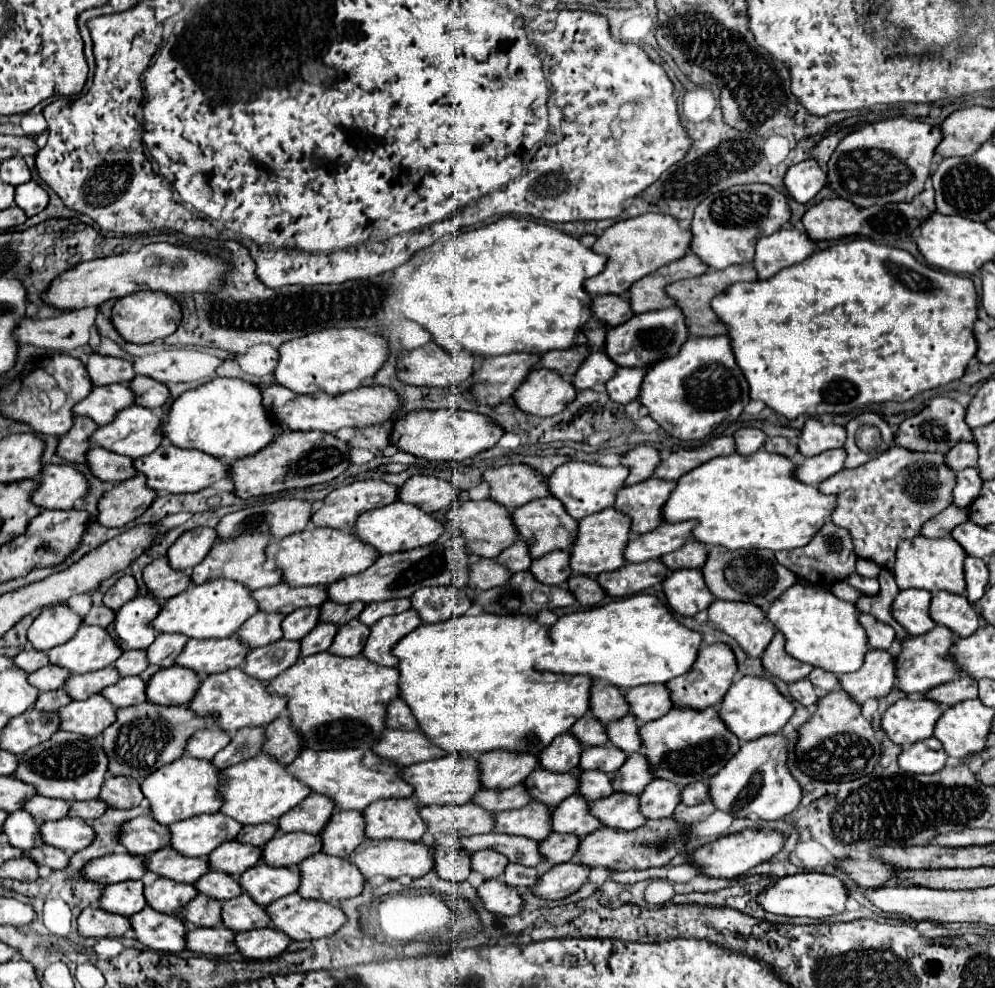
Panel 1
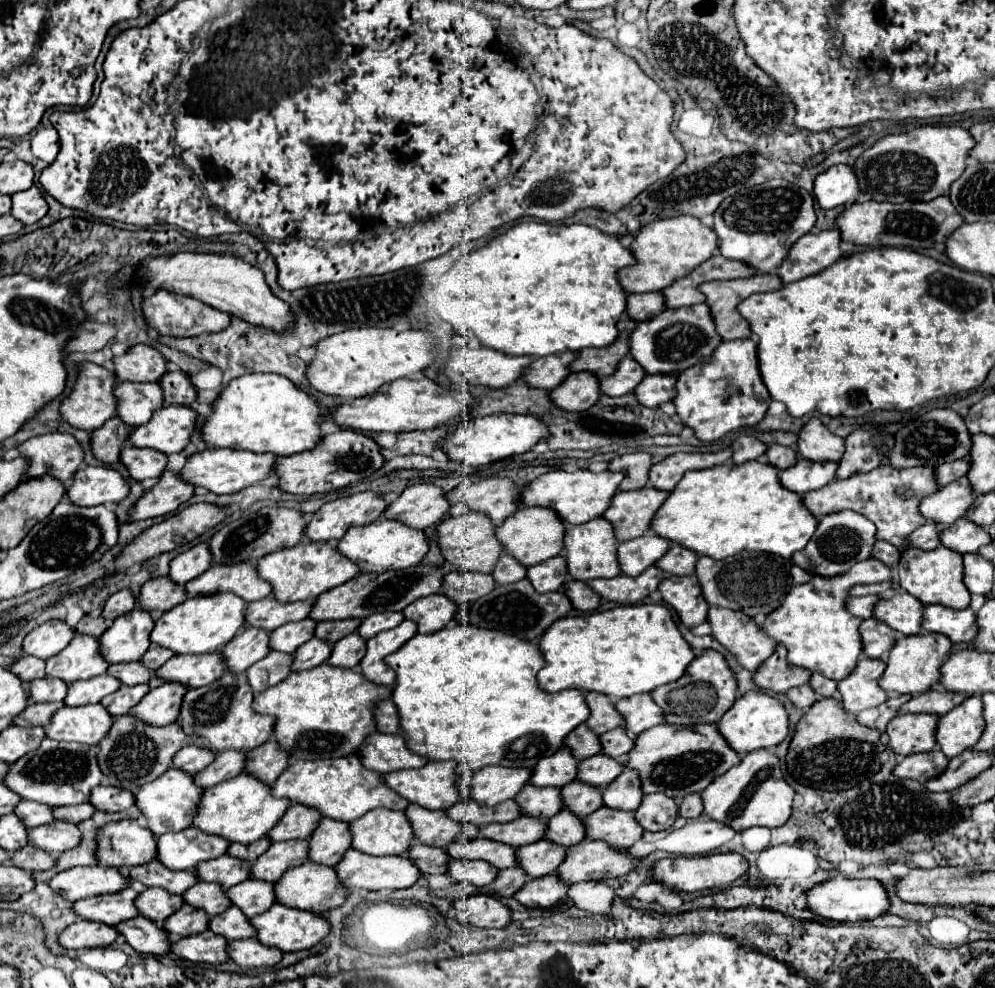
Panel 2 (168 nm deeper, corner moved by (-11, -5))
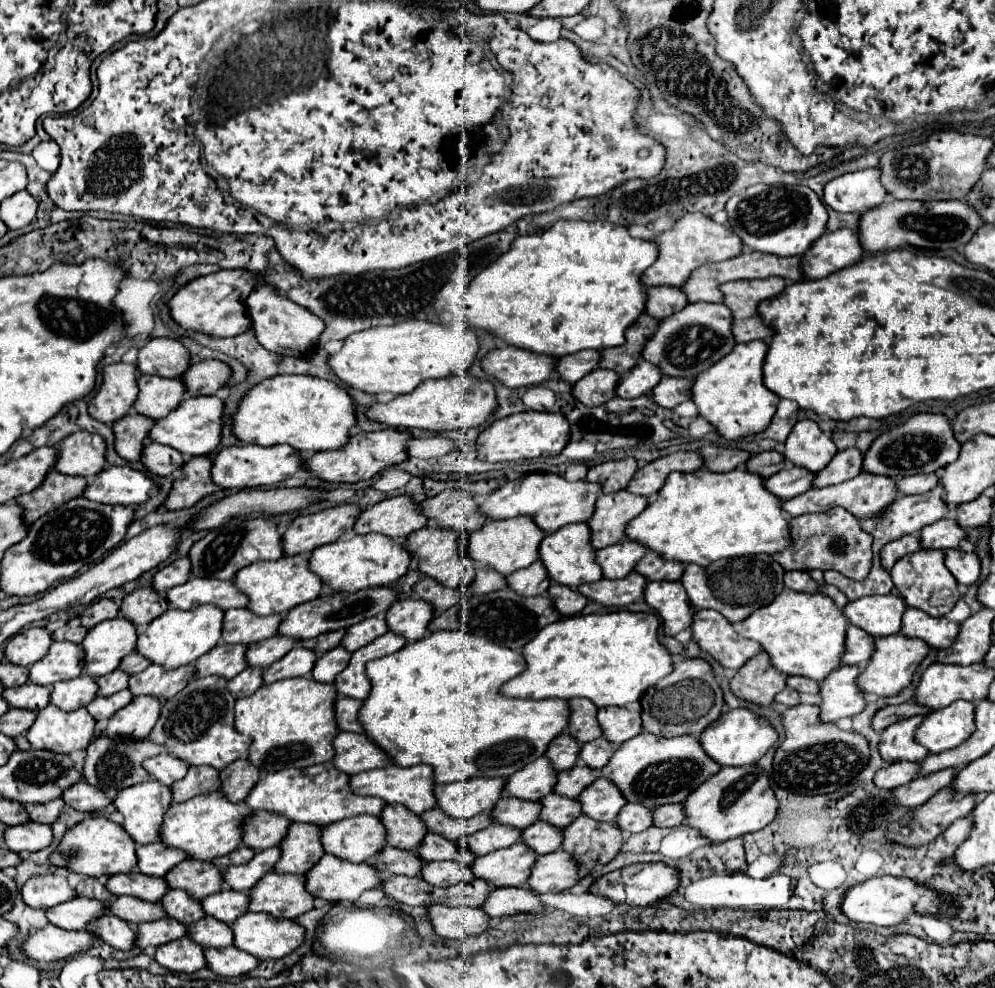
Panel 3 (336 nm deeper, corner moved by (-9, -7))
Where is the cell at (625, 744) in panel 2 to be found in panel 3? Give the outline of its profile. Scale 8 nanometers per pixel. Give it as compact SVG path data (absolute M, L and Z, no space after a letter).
M598 738L598 740L582 744L578 760L592 770L600 770L610 760L612 754L614 754L614 746L608 740Z

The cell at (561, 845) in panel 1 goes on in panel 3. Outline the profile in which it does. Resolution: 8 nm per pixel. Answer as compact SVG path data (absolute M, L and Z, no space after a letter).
M516 842L510 848L494 850L482 858L476 858L470 866L470 872L474 872L474 878L486 880L494 888L524 886L536 858L538 856L530 852L530 848L526 848L522 842Z

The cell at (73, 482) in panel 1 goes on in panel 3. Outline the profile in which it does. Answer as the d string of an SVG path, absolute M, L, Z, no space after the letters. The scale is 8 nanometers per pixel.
M108 466L94 480L90 480L84 496L88 500L102 502L102 504L122 504L122 506L132 506L134 504L136 506L136 504L146 502L154 488L158 488L158 484L140 470L134 470L130 466Z

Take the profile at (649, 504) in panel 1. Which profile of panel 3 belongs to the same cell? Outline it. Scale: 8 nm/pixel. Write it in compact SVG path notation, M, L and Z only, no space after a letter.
M626 490L598 496L594 514L588 520L592 548L600 550L620 542L624 538L626 524L636 518L646 504L648 500L644 496L632 496Z

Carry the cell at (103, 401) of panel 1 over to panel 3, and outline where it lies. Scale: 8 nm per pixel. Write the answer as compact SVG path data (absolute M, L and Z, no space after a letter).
M138 376L138 402L134 410L148 418L160 420L168 416L186 394L186 384L180 378L162 378L162 376Z

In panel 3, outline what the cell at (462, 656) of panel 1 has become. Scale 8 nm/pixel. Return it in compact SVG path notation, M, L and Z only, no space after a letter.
M464 630L434 632L418 642L406 644L390 656L366 664L366 676L370 678L372 690L358 710L358 722L364 728L364 734L392 758L394 766L406 768L428 764L434 768L436 784L468 780L474 776L508 778L540 758L550 740L564 730L568 720L568 706L558 698L522 700L500 694L500 686L518 676L524 666L522 654L492 644L482 636Z

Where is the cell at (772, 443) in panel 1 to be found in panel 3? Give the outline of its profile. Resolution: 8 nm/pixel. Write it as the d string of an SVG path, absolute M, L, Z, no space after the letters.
M768 450L768 452L760 452L750 456L750 460L746 462L746 470L752 474L758 474L762 478L770 478L772 474L780 472L786 468L784 456L776 450Z

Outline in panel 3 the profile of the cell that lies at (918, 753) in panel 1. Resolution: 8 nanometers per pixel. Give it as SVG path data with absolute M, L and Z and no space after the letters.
M892 762L884 768L880 768L874 776L874 786L882 790L892 790L896 786L902 786L918 776L918 764L916 762Z

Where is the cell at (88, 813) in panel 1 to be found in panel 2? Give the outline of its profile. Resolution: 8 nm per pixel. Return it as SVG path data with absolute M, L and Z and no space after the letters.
M78 804L78 806L62 806L62 808L54 808L54 818L56 820L64 820L64 822L84 822L88 818L92 818L92 814L96 812L94 806L90 804Z

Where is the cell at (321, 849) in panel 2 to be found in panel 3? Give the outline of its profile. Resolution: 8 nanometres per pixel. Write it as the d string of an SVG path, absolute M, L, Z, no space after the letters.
M290 824L288 834L284 836L284 840L280 842L280 852L282 852L282 860L278 860L276 868L272 868L278 874L306 874L322 856L322 844L320 844L320 826L314 824Z

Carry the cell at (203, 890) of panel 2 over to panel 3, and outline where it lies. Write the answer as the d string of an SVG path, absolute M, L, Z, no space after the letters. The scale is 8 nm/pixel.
M168 890L166 896L162 896L160 904L168 916L172 916L174 920L180 920L182 924L194 924L196 920L200 920L204 916L200 902L192 900L182 890Z

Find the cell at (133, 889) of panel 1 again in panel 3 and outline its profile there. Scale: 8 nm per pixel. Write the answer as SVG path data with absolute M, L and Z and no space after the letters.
M74 898L70 902L64 902L64 904L58 904L46 910L46 918L50 924L64 928L64 930L84 930L90 920L102 916L104 908L106 904L98 900Z

